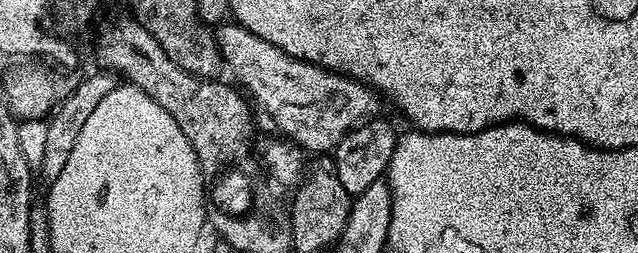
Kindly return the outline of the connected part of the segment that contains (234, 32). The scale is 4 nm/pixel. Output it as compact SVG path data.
M235 22L215 29L214 35L227 71L236 75L235 83L253 101L256 99L264 107L265 114L284 131L281 133L305 153L331 153L346 133L379 113L376 111L382 103L381 97L359 80L294 58Z

